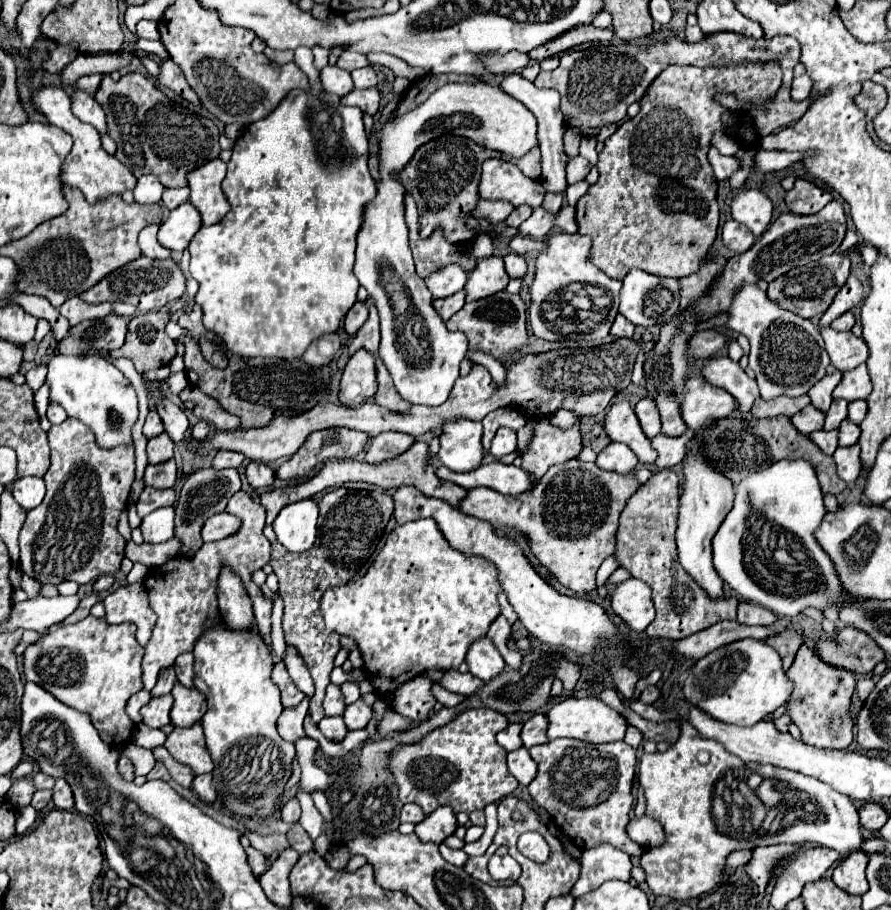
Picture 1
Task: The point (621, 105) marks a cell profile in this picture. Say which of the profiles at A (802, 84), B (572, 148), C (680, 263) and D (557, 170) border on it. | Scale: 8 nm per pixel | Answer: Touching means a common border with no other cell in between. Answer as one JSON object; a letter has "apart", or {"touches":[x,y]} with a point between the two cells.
{"A":{"touches":[795,99]},"B":{"touches":[577,128]},"C":{"touches":[728,67]},"D":{"touches":[559,100]}}

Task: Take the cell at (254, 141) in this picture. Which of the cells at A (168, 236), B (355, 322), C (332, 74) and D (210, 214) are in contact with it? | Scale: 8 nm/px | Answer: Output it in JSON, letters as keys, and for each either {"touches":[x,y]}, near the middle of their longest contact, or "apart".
{"A":{"touches":[192,237]},"B":{"touches":[348,311]},"C":{"touches":[324,90]},"D":{"touches":[226,199]}}

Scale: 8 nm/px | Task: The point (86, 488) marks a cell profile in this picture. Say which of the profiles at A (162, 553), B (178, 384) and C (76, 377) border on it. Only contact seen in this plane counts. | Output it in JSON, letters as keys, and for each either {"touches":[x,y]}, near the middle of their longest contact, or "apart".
{"A":{"touches":[124,548]},"B":"apart","C":{"touches":[94,436]}}

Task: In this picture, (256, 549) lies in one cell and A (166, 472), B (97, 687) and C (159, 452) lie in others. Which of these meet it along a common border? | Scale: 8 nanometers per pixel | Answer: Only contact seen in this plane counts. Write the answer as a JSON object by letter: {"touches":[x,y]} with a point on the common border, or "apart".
{"A":"apart","B":{"touches":[141,669]},"C":"apart"}

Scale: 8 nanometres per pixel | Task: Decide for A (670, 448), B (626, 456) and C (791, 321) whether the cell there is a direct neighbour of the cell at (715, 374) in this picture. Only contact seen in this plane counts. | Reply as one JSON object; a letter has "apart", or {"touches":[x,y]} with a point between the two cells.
{"A":"apart","B":"apart","C":{"touches":[757,386]}}

